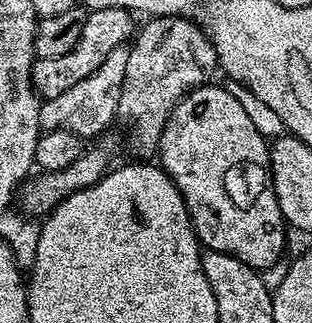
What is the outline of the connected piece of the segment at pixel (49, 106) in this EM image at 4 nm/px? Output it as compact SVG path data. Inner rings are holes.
M129 48L112 51L88 79L80 79L68 87L68 91L56 95L56 99L45 99L40 104L40 123L43 130L67 129L83 139L93 139L109 130L115 124L120 103L120 91L124 83L124 67L128 63Z

